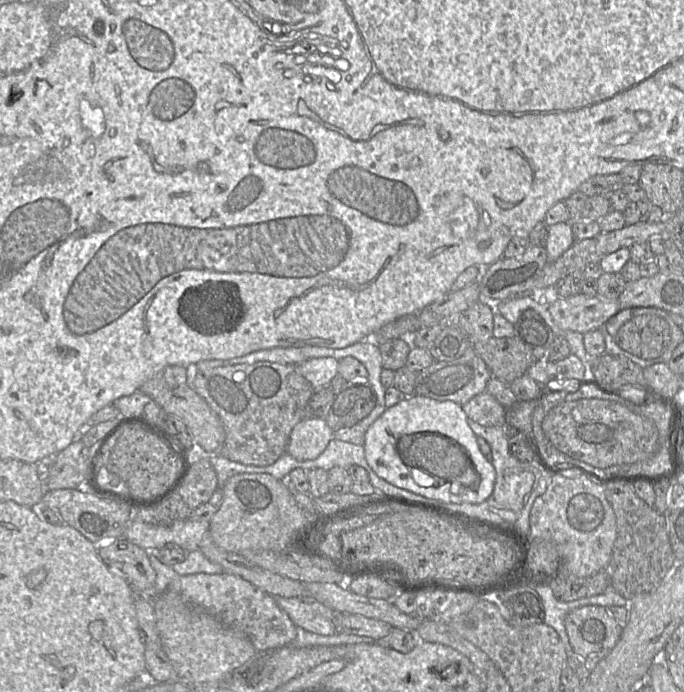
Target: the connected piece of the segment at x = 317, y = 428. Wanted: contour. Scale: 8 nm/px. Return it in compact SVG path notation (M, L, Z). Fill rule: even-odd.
M308 416L294 426L286 453L296 460L313 460L321 455L334 438L334 431L325 419Z

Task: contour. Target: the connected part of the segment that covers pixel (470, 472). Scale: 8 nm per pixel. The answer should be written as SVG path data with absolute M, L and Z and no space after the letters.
M413 394L386 410L367 429L363 443L365 459L371 469L390 484L444 503L485 501L493 492L496 472L481 453L476 435L467 423L461 405Z

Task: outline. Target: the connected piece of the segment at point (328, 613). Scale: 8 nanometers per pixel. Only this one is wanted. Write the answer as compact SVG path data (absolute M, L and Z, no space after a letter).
M274 597L278 606L296 627L314 634L331 636L337 633L336 612L312 598Z

